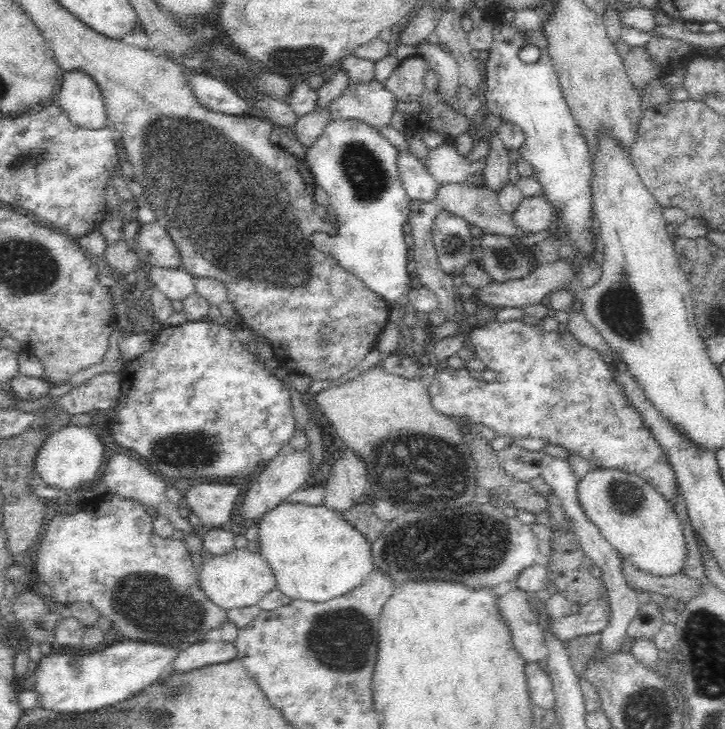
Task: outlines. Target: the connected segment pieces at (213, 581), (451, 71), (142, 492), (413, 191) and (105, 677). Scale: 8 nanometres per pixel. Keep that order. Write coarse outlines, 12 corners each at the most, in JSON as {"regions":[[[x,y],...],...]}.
{"regions":[[[261,552],[212,555],[201,587],[222,608],[256,605],[277,588]],[[432,38],[414,43],[437,77],[437,89],[454,102],[460,82],[457,61]],[[126,453],[110,458],[108,491],[152,505],[182,531],[189,553],[205,541],[165,495],[166,482]],[[400,151],[398,165],[410,200],[434,202],[438,183],[423,162]],[[118,640],[43,656],[40,706],[86,712],[154,682],[180,650]]]}

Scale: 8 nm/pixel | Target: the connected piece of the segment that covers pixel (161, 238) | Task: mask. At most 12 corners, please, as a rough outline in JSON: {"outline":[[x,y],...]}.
{"outline":[[142,224],[136,251],[146,267],[180,269],[182,255],[171,234]]}

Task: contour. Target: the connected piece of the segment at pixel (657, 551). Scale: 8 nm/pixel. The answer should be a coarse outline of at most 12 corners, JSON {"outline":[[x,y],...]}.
{"outline":[[592,468],[587,516],[631,566],[683,572],[673,502],[645,478]]}

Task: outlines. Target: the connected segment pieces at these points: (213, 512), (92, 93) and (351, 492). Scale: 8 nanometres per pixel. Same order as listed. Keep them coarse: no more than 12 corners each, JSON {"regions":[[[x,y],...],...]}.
{"regions":[[[232,483],[186,486],[184,505],[202,525],[226,528],[242,497]],[[64,73],[56,103],[86,131],[108,129],[98,85]],[[348,449],[329,470],[323,504],[338,513],[366,494],[366,461]]]}

